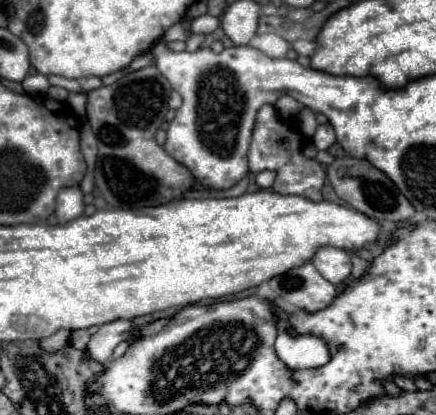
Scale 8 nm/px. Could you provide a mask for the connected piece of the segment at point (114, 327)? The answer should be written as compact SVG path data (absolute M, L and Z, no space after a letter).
M118 319L102 325L90 339L86 349L86 359L96 359L100 363L110 361L112 351L118 343L128 341L132 337L132 321Z

